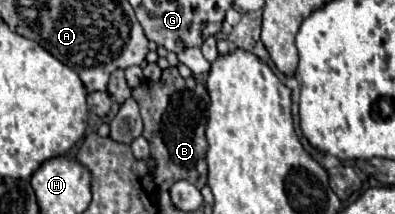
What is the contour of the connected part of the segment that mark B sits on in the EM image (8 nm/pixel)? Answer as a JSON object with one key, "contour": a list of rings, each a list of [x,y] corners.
{"contour":[[[166,68],[158,82],[144,80],[138,88],[130,88],[124,78],[124,70],[114,70],[108,82],[108,94],[118,106],[128,98],[134,98],[140,106],[144,120],[144,138],[150,144],[150,158],[154,160],[152,178],[160,190],[168,190],[178,180],[192,182],[198,190],[206,186],[208,166],[206,166],[206,120],[210,96],[206,86],[196,78],[182,78],[176,68]]]}

